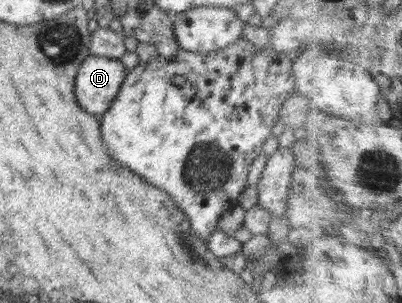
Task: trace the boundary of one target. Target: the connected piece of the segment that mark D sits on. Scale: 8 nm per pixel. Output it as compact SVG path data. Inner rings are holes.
M89 55L75 77L75 98L87 113L101 117L113 105L128 72L115 58Z

